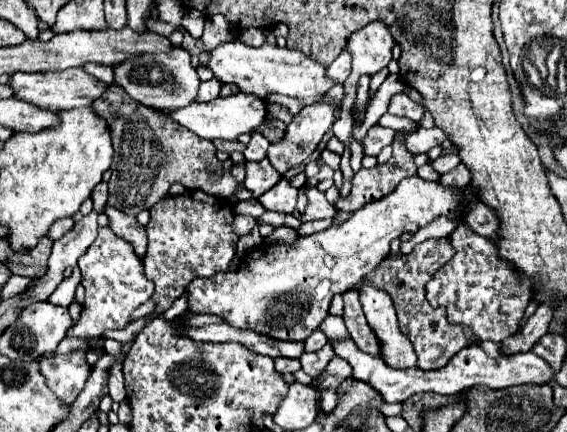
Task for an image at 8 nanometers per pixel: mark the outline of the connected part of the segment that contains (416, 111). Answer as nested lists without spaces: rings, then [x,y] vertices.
[[[403,92],[391,96],[389,112],[393,115],[411,118],[411,120],[415,120],[415,122],[419,122],[421,116],[423,116],[423,108],[421,108],[417,102],[413,102],[413,100],[411,100],[407,94],[403,94]]]

